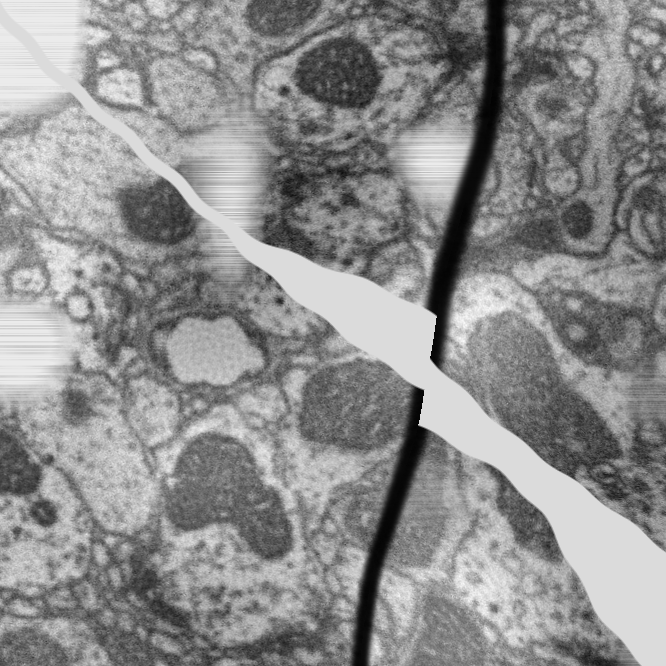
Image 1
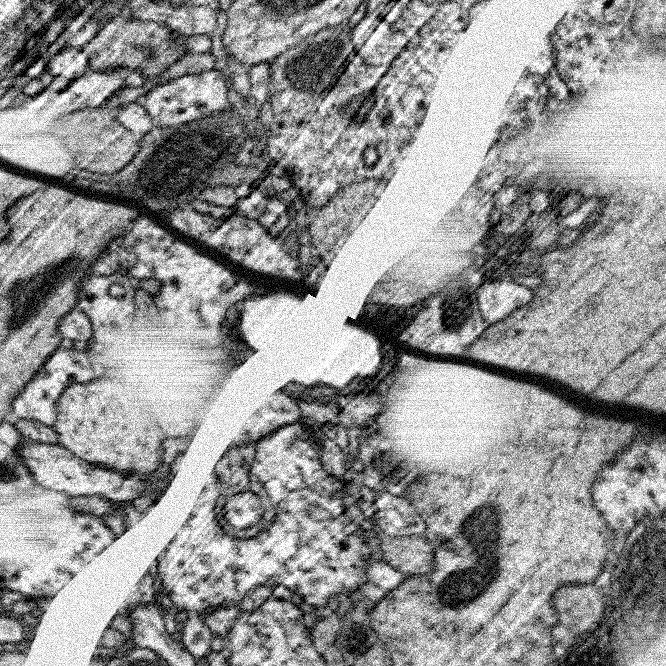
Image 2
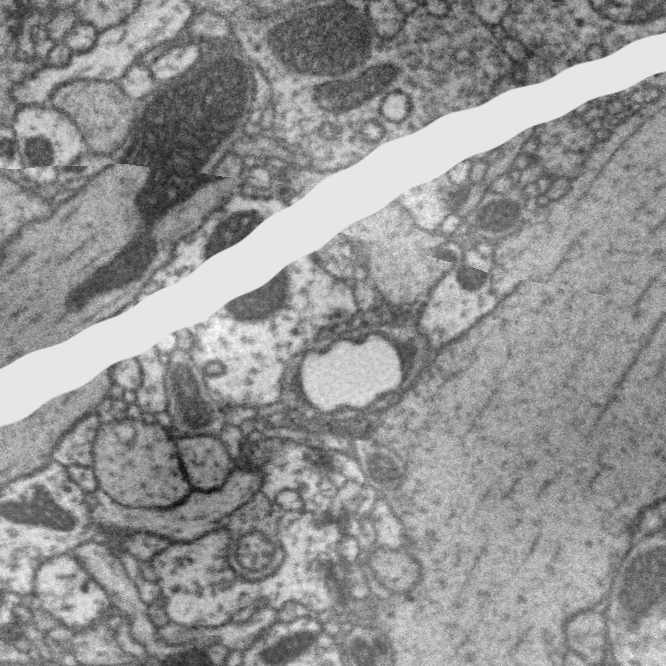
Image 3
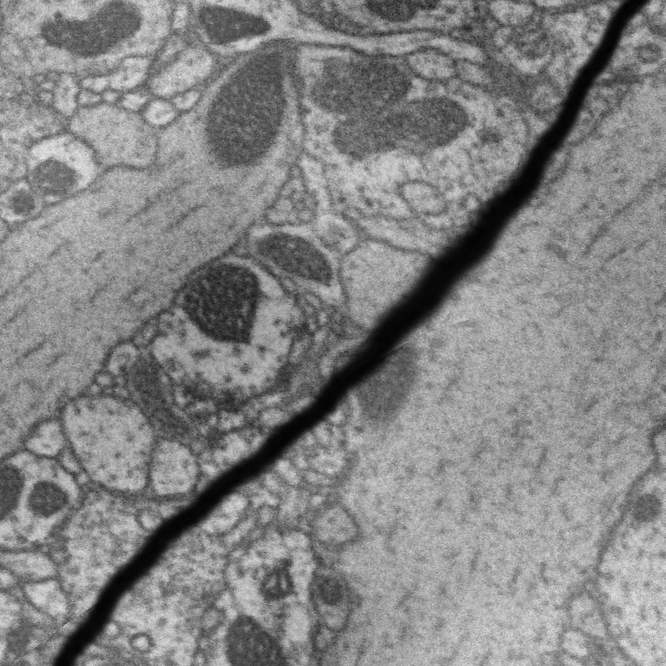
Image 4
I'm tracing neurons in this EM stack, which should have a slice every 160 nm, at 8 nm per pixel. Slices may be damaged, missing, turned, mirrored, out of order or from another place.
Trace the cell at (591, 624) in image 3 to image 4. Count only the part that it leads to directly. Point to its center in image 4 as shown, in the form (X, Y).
(585, 614)

